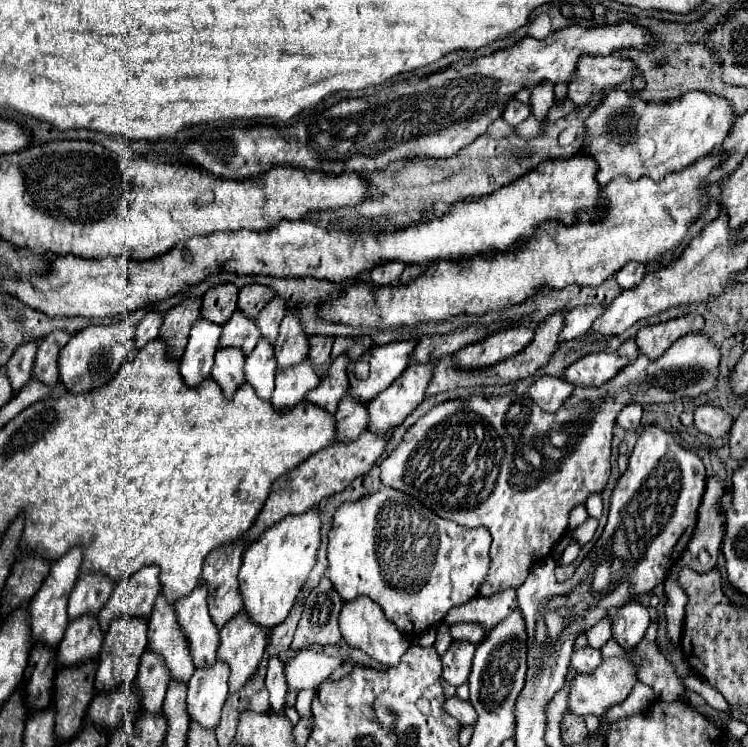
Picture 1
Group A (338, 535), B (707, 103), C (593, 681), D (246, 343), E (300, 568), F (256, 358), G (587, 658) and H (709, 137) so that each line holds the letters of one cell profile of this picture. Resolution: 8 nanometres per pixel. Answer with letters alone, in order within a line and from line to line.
A
B H
C
D
E
F
G

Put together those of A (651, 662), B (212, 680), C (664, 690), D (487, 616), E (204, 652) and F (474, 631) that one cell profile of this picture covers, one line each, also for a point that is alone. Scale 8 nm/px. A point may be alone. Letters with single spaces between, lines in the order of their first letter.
A C
B
D
E
F

